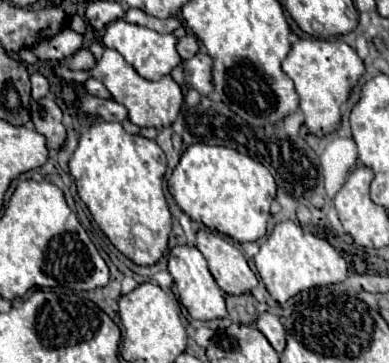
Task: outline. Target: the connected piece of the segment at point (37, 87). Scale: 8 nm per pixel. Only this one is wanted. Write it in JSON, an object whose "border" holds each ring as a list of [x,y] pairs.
{"border":[[[36,72],[30,76],[31,82],[31,97],[34,100],[39,100],[49,92],[49,82],[42,74]]]}

